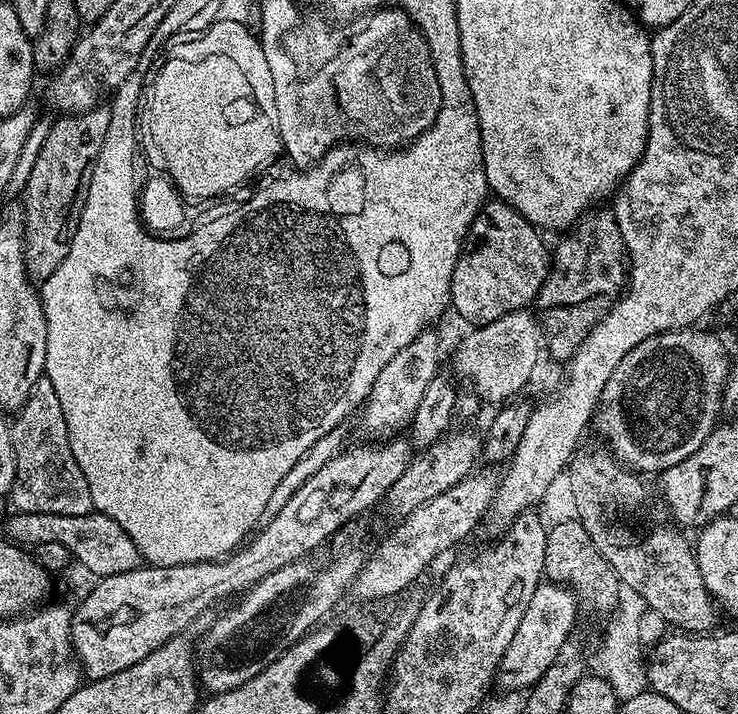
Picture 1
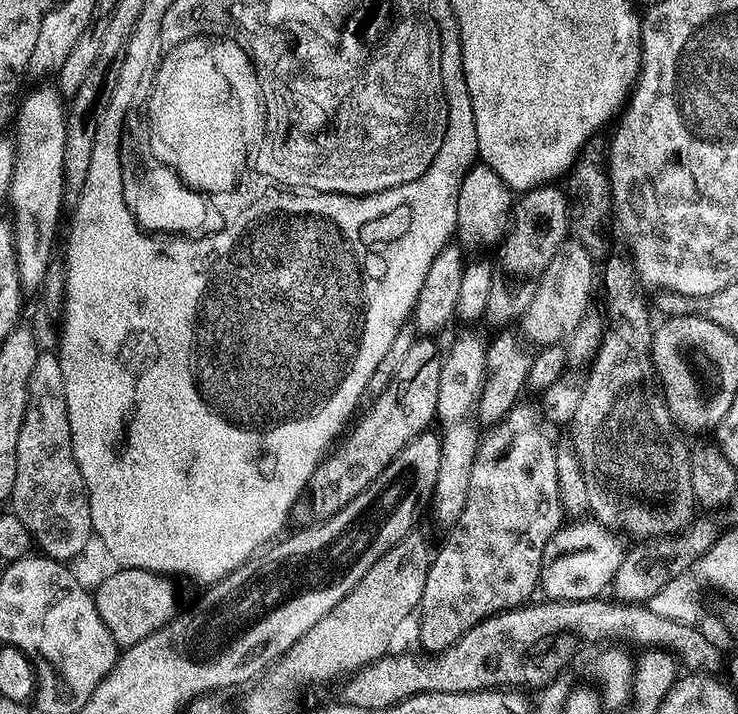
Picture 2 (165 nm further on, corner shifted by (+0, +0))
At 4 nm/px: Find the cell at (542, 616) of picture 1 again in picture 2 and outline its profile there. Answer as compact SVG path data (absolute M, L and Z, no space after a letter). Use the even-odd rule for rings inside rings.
M594 518L565 523L553 534L550 542L546 542L539 591L545 592L543 595L549 600L594 600L603 597L609 591L626 553L620 540L617 533Z

